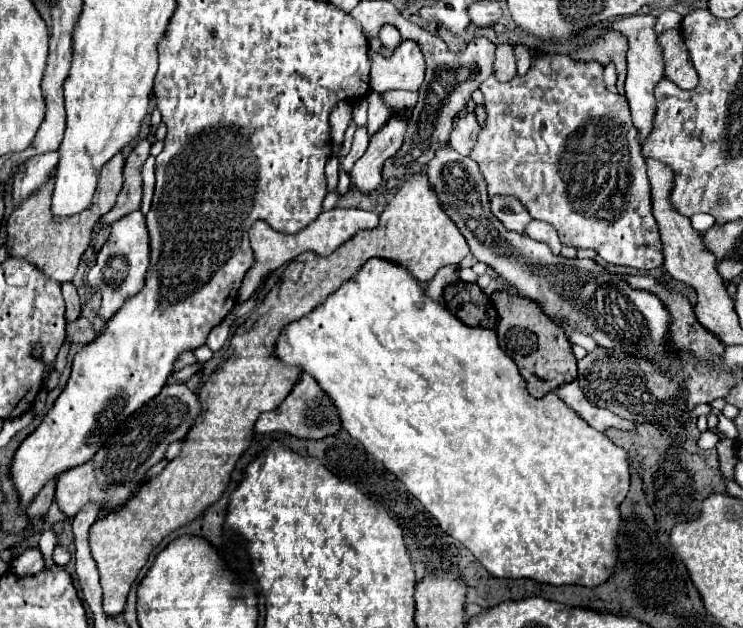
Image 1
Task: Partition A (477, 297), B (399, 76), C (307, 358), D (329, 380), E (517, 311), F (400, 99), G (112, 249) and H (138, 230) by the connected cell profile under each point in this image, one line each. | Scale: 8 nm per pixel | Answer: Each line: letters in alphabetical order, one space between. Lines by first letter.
A
B
C D
E
F
G H

